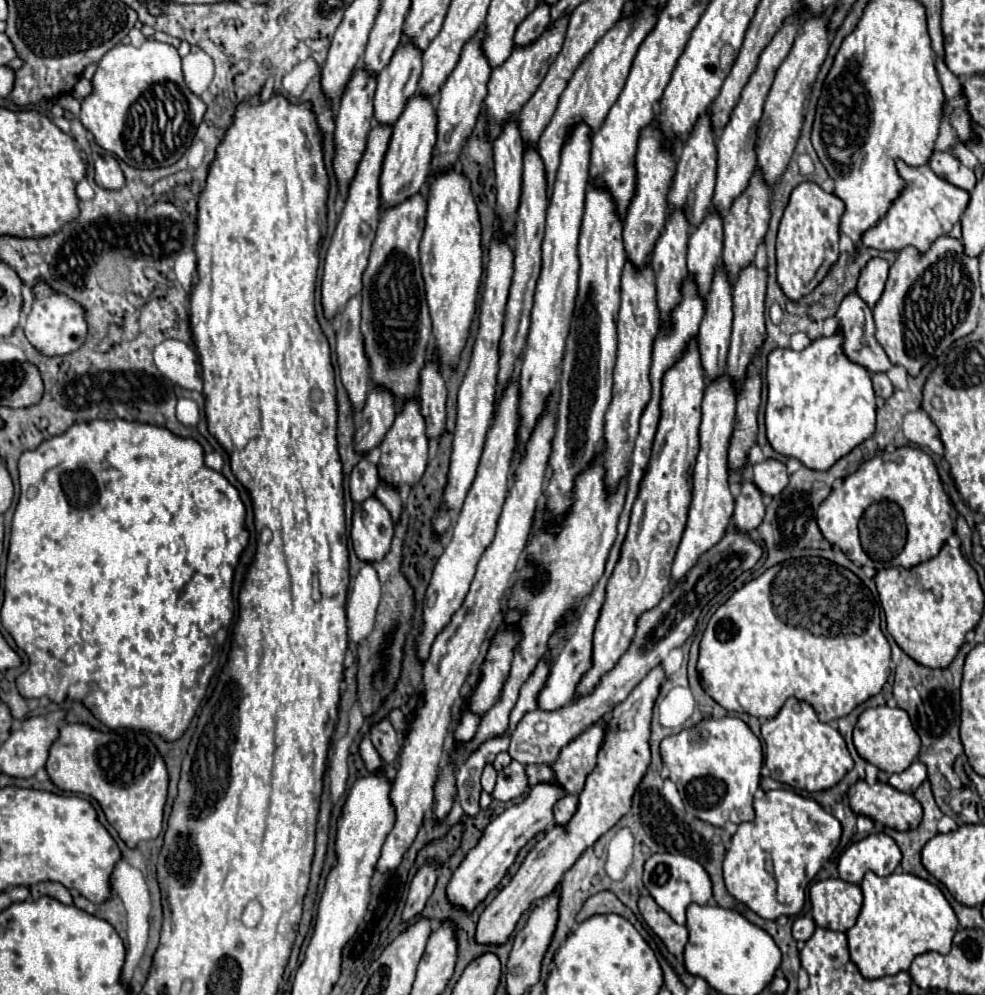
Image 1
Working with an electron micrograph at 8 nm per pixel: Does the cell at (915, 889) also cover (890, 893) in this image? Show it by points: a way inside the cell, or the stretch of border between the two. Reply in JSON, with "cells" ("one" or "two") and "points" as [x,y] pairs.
{"cells":"one","points":[[908,894]]}

